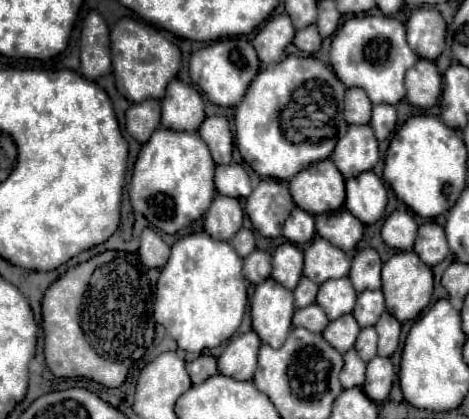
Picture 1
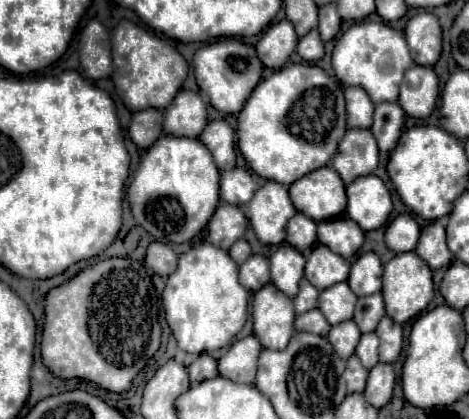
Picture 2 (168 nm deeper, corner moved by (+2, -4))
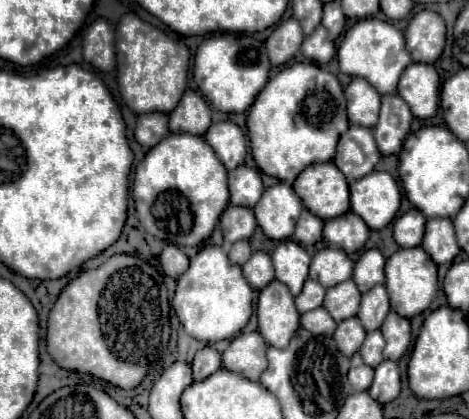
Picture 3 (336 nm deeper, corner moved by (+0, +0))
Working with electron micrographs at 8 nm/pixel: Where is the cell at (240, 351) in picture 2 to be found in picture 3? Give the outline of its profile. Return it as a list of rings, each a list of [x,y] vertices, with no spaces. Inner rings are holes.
[[[259,332],[241,334],[223,352],[223,366],[249,380],[259,380],[261,372],[267,366],[265,350],[267,344]]]

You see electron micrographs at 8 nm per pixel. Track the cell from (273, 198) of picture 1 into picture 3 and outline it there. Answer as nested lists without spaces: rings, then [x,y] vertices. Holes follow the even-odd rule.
[[[283,182],[267,188],[261,196],[261,202],[257,202],[257,206],[253,208],[257,224],[261,226],[265,236],[273,240],[285,240],[293,234],[301,210],[301,200],[293,192],[293,188]]]

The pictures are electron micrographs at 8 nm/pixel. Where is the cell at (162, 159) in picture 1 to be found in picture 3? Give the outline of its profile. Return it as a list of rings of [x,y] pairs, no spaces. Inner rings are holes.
[[[169,134],[157,146],[153,146],[153,150],[149,150],[143,162],[135,168],[133,198],[139,222],[151,236],[175,246],[197,246],[213,234],[221,218],[221,210],[225,210],[229,204],[227,170],[221,166],[221,160],[213,154],[213,148],[201,136]]]

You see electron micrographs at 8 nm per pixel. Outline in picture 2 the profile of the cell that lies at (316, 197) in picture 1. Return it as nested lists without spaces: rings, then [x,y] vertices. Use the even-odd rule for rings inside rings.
[[[331,166],[313,170],[289,188],[295,208],[315,222],[337,218],[345,212],[345,186]]]

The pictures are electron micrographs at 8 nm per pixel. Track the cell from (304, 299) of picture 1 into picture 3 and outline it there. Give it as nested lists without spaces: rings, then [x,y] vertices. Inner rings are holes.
[[[307,280],[305,286],[303,286],[303,292],[297,296],[297,310],[301,314],[309,312],[309,310],[315,310],[323,304],[323,298],[325,298],[325,288],[319,284],[319,282],[313,282],[313,280]]]

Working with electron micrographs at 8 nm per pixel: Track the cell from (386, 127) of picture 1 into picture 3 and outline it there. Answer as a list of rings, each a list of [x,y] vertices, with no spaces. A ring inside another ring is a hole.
[[[387,94],[381,98],[381,114],[377,126],[373,128],[373,134],[377,148],[383,156],[399,154],[403,140],[409,132],[411,120],[413,114],[401,96]]]

